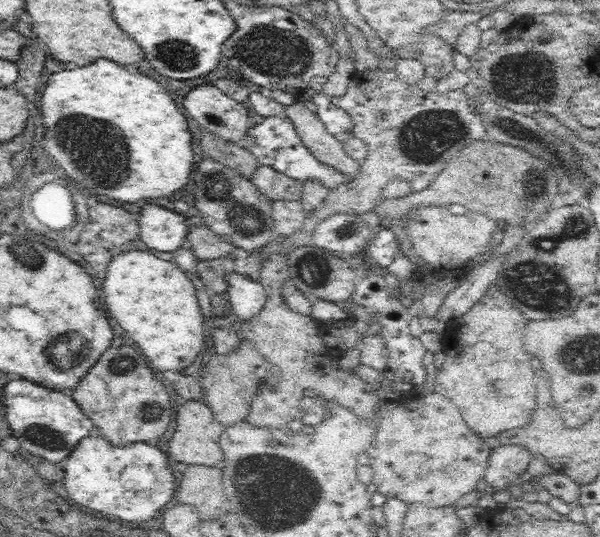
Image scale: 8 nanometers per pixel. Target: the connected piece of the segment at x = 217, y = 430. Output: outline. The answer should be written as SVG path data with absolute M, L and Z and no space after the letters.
M202 399L187 400L187 403L177 407L177 429L175 429L171 443L169 443L171 459L175 459L175 463L181 461L202 466L221 465L223 458L218 442L224 428L222 424L214 422L211 409L205 401Z

